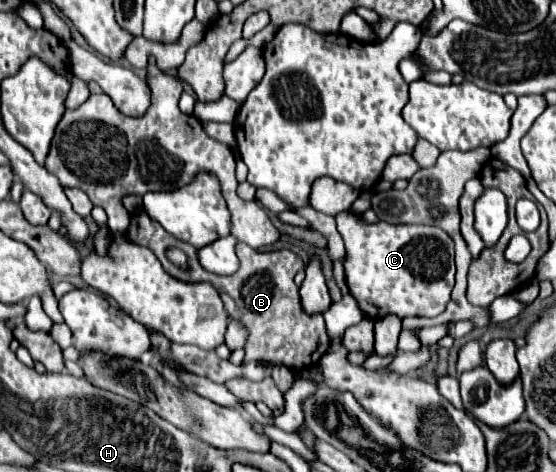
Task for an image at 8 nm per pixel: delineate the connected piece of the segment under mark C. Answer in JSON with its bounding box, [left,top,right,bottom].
[336,212,454,320]

